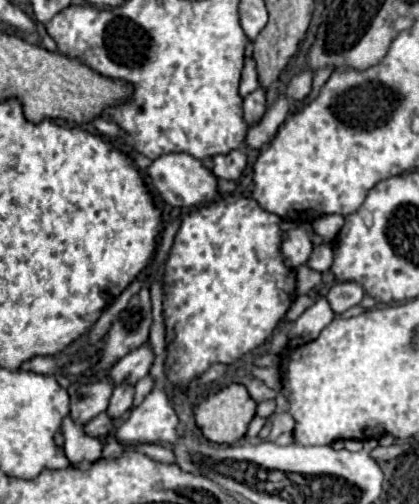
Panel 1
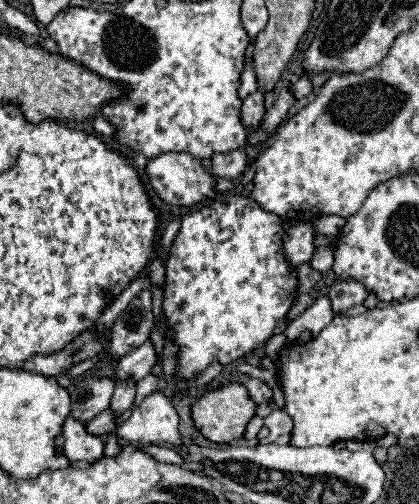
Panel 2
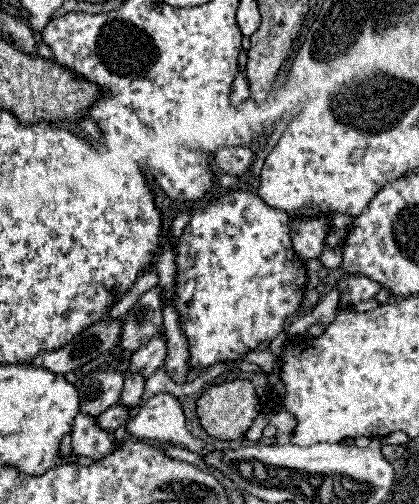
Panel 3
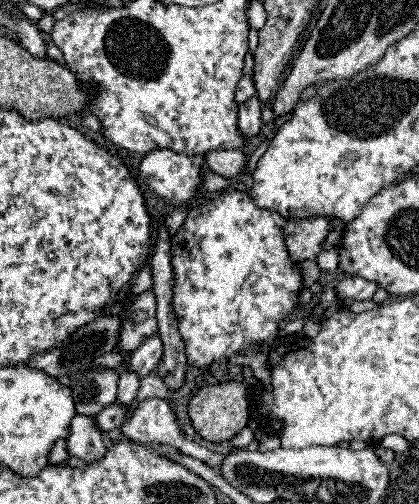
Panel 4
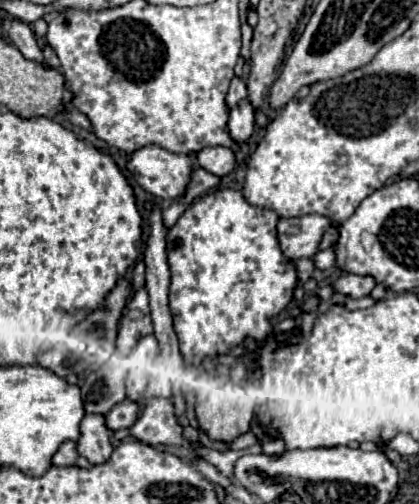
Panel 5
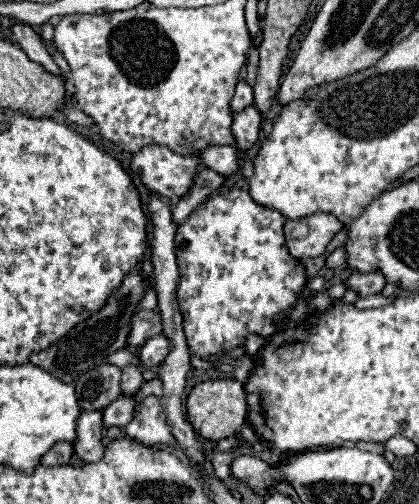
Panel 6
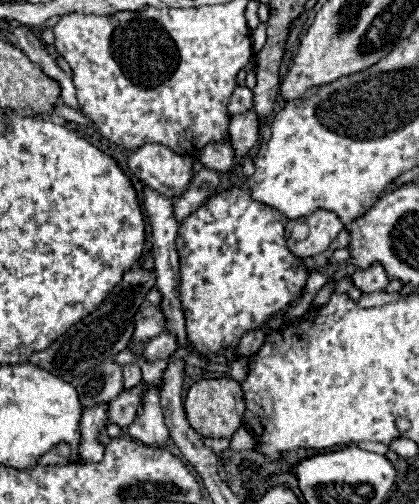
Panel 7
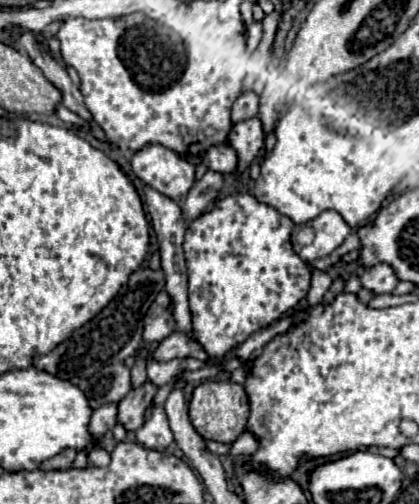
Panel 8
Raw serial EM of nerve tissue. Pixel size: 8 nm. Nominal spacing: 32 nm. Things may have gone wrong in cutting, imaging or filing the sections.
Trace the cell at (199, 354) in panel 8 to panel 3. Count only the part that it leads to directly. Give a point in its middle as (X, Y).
(152, 357)

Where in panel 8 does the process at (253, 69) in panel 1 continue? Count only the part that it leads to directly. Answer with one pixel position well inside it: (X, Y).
(247, 103)

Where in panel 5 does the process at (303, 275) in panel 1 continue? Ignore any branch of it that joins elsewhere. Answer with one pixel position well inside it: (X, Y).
(306, 267)

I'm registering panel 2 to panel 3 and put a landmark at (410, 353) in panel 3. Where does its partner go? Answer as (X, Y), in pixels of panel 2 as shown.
(403, 356)

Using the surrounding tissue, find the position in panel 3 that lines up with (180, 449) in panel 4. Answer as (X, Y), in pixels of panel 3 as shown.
(187, 446)

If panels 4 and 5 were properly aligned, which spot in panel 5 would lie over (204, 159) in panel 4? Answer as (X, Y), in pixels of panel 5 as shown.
(197, 158)

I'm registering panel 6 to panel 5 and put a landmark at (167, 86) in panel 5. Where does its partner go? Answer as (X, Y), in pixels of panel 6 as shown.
(174, 87)

